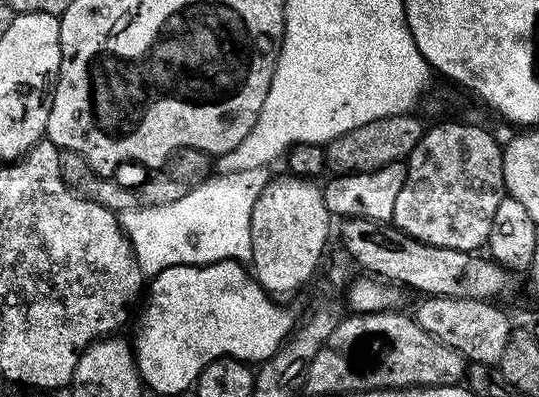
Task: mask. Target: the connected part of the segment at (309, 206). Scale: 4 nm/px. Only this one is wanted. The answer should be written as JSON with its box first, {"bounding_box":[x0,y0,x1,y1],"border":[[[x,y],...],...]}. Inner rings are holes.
{"bounding_box":[250,173,334,297],"border":[[[284,173],[281,179],[273,178],[258,197],[250,219],[250,241],[252,242],[250,267],[256,282],[273,297],[292,295],[299,287],[306,286],[311,281],[320,258],[324,255],[324,246],[328,243],[328,230],[331,229],[332,223],[334,219],[326,209],[324,193],[319,182],[291,173]]]}

